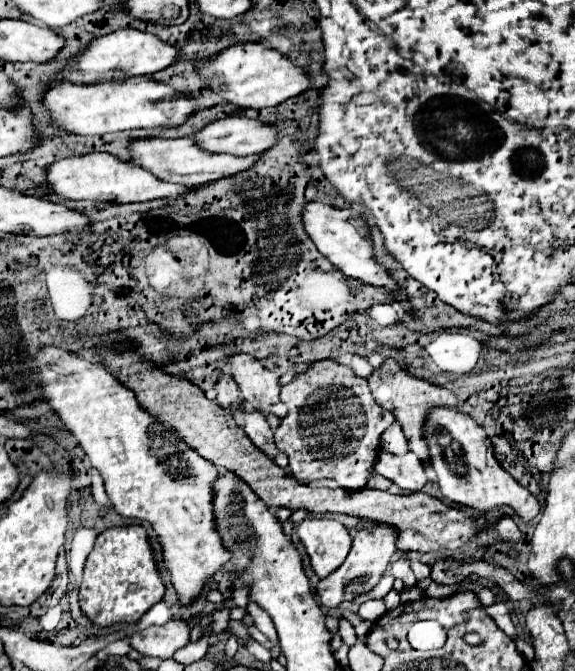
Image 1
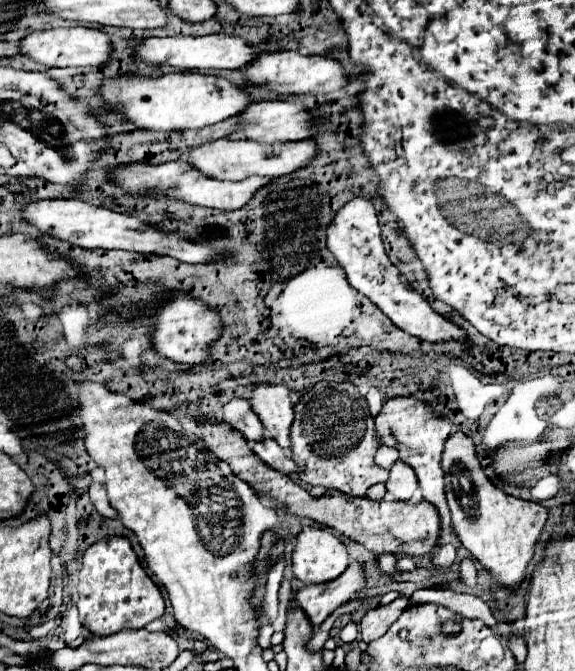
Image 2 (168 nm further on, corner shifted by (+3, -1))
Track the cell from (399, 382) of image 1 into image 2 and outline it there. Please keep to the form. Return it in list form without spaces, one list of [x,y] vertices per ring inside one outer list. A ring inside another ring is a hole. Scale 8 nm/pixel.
[[[411,396],[393,398],[383,404],[383,410],[375,418],[375,432],[379,434],[379,446],[389,446],[389,448],[399,450],[399,460],[409,464],[417,474],[423,500],[431,502],[437,508],[437,512],[441,516],[441,534],[437,540],[437,548],[431,554],[431,562],[443,570],[451,568],[453,562],[457,560],[457,544],[455,544],[455,536],[451,532],[449,508],[447,508],[447,500],[445,500],[445,480],[443,480],[445,474],[441,468],[441,454],[443,454],[445,440],[455,432],[451,420],[447,416],[437,418],[431,412],[431,406],[419,402]]]

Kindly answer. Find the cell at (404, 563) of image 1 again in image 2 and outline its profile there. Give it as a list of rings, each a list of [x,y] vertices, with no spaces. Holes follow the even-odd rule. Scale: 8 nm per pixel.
[[[399,598],[399,600],[395,600],[395,602],[387,604],[387,606],[379,606],[379,608],[375,608],[375,610],[369,610],[369,612],[363,616],[361,624],[359,624],[361,640],[369,644],[371,640],[381,638],[381,636],[389,630],[389,626],[399,618],[399,614],[401,614],[403,610],[407,610],[409,604],[411,604],[411,602],[409,602],[407,598]]]

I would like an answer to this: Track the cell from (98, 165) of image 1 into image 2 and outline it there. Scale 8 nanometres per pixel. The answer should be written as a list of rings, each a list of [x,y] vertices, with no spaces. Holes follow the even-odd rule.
[[[177,160],[177,162],[167,162],[167,164],[159,164],[159,166],[151,166],[151,164],[129,164],[129,166],[121,166],[113,170],[113,182],[119,184],[121,188],[125,188],[127,192],[133,194],[141,194],[141,192],[163,192],[165,196],[195,204],[195,206],[209,206],[209,208],[217,208],[217,210],[239,210],[243,206],[247,206],[247,202],[255,196],[257,190],[261,190],[263,186],[271,184],[275,178],[269,176],[251,176],[239,182],[223,182],[223,180],[215,180],[215,178],[207,178],[203,172],[195,170],[195,166],[191,166],[185,160]]]

